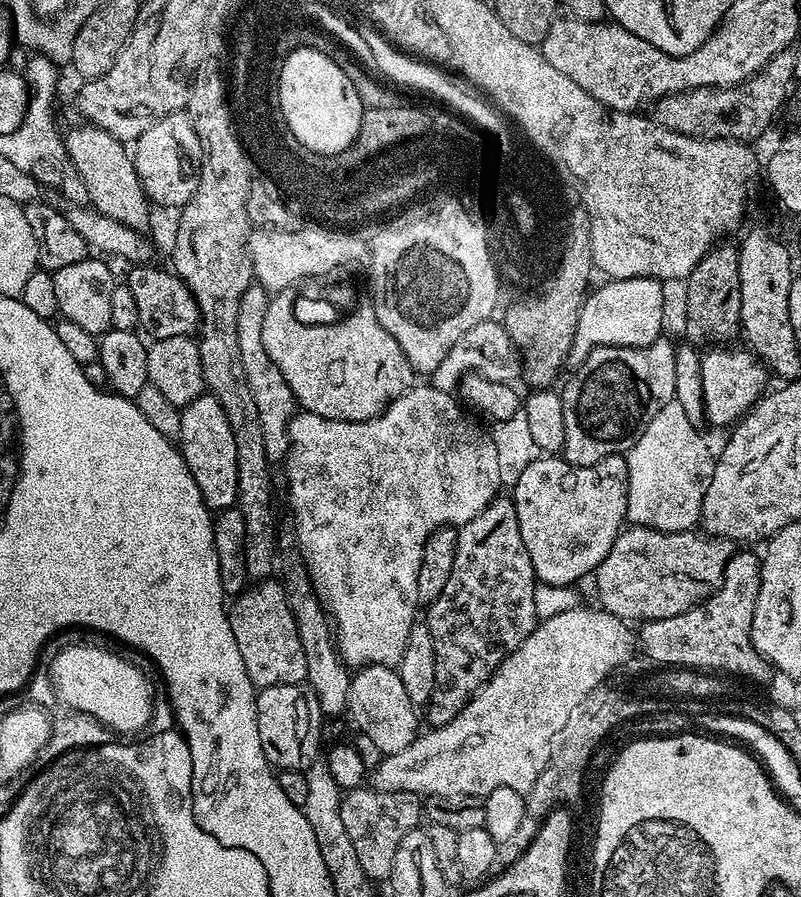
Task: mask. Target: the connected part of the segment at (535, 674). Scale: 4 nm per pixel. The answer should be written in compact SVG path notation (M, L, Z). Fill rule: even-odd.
M577 606L570 610L562 610L562 614L554 614L553 616L545 616L536 625L536 629L532 631L525 640L513 650L513 652L503 660L499 666L496 667L496 673L493 674L489 680L485 682L478 691L476 691L470 698L470 702L462 711L456 715L449 724L443 724L441 728L429 727L428 732L421 731L417 735L415 742L410 746L406 746L406 750L398 750L394 754L384 756L377 768L371 769L370 784L371 787L378 792L387 792L389 794L399 794L402 792L415 792L417 797L427 798L429 796L471 796L473 798L483 798L494 790L498 790L502 786L510 786L510 790L518 790L526 793L534 782L537 781L538 776L542 774L543 768L547 764L547 747L549 745L549 737L552 737L552 732L556 728L560 728L564 724L565 716L568 716L569 705L573 705L575 701L579 701L581 696L587 692L592 685L597 685L607 681L612 675L611 672L615 668L620 668L632 656L632 651L635 653L638 648L638 640L630 629L629 621L619 620L614 614L604 611L599 606L593 608L583 608Z

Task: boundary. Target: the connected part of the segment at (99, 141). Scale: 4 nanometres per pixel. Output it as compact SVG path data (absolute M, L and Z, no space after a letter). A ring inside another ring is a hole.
M80 122L77 128L70 129L68 133L65 131L62 139L67 159L72 159L76 167L75 175L85 183L89 192L88 204L97 212L106 214L106 218L114 218L114 222L122 222L122 226L130 226L135 232L143 233L148 224L150 201L144 193L125 141L87 122Z

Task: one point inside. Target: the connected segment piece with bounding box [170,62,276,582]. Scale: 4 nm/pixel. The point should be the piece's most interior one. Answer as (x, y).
(210, 254)

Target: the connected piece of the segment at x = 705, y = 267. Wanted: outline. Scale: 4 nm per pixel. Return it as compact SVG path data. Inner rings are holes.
M718 242L694 266L694 270L688 275L684 292L684 328L688 331L687 339L697 346L708 346L713 342L732 342L737 339L740 332L740 311L742 310L742 294L740 293L740 279L738 278L738 258L740 249L735 243Z

